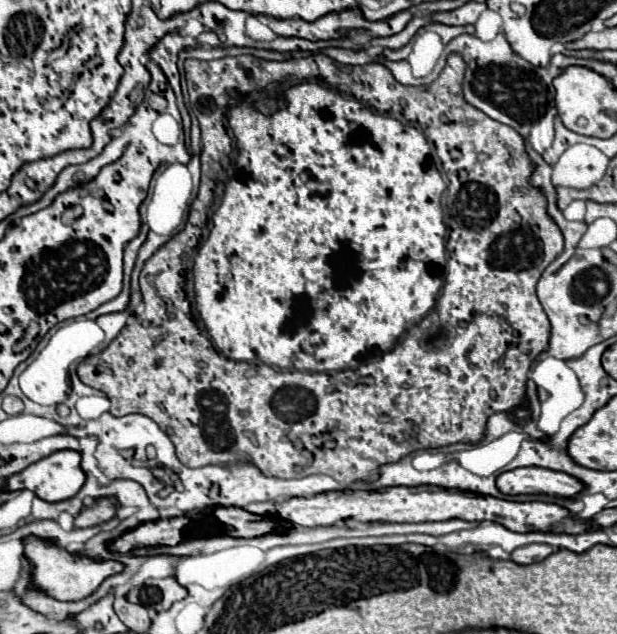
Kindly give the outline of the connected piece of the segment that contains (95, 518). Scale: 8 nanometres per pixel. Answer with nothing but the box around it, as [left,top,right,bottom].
[74,497,118,527]

